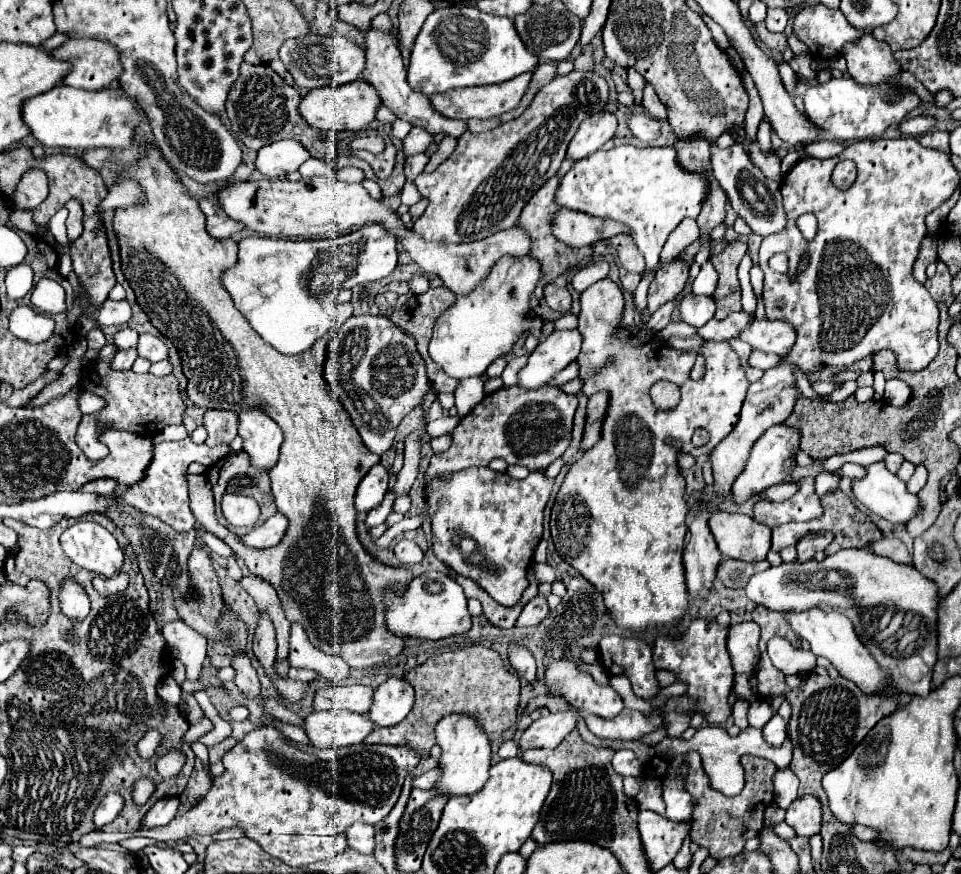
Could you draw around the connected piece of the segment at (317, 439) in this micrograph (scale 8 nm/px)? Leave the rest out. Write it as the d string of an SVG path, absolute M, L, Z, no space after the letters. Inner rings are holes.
M146 150L138 164L130 168L126 178L138 180L148 200L144 206L116 210L114 228L118 232L120 242L122 272L130 282L140 308L148 314L150 322L178 348L182 356L184 374L188 376L188 398L204 408L232 412L244 410L252 404L262 406L266 414L284 432L280 458L270 470L276 506L290 522L284 540L278 546L264 550L243 546L239 536L218 524L214 512L214 496L204 474L188 474L190 510L196 518L196 526L202 526L206 532L224 540L234 554L246 562L252 574L270 582L282 600L286 618L290 622L300 622L308 632L310 642L324 654L342 656L350 668L366 668L398 656L404 648L404 638L392 634L384 624L384 590L404 592L414 576L406 568L390 568L378 564L358 542L352 494L356 492L356 486L362 480L364 472L368 472L374 464L380 462L380 456L364 448L364 442L360 440L350 416L344 412L342 404L330 393L324 382L328 338L320 338L308 352L296 356L284 356L278 350L274 350L268 342L262 340L262 336L258 336L252 330L252 326L248 326L246 318L236 310L232 298L228 296L228 290L220 280L220 276L228 268L232 268L232 264L236 264L236 242L230 238L216 240L208 236L204 214L198 208L198 202L186 192L172 168L164 162L162 154L158 150ZM352 554L356 566L354 572L356 576L360 576L362 582L352 582Z

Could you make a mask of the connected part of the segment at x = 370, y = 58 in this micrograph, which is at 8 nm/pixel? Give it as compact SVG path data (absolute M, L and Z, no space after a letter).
M368 28L368 30L362 30L364 38L366 38L366 68L362 72L362 78L372 84L380 98L382 98L382 104L388 106L400 120L406 120L410 122L412 126L420 126L420 128L426 128L428 132L444 132L448 136L462 136L466 132L466 122L462 120L448 120L446 116L440 116L432 106L430 106L430 100L416 94L408 82L406 82L406 66L402 62L402 54L400 54L400 46L398 46L398 40L396 40L396 34L392 30L376 30L376 28Z

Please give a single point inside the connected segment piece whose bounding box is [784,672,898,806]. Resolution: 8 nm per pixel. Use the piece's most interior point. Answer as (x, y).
(830, 716)

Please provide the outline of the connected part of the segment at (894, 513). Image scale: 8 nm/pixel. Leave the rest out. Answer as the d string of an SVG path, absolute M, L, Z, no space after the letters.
M876 462L870 466L864 466L866 474L862 478L854 478L852 480L852 498L866 506L870 512L890 520L892 524L906 524L916 512L918 512L918 496L908 494L906 492L906 484L892 472L888 472L888 468L884 466L884 462Z

